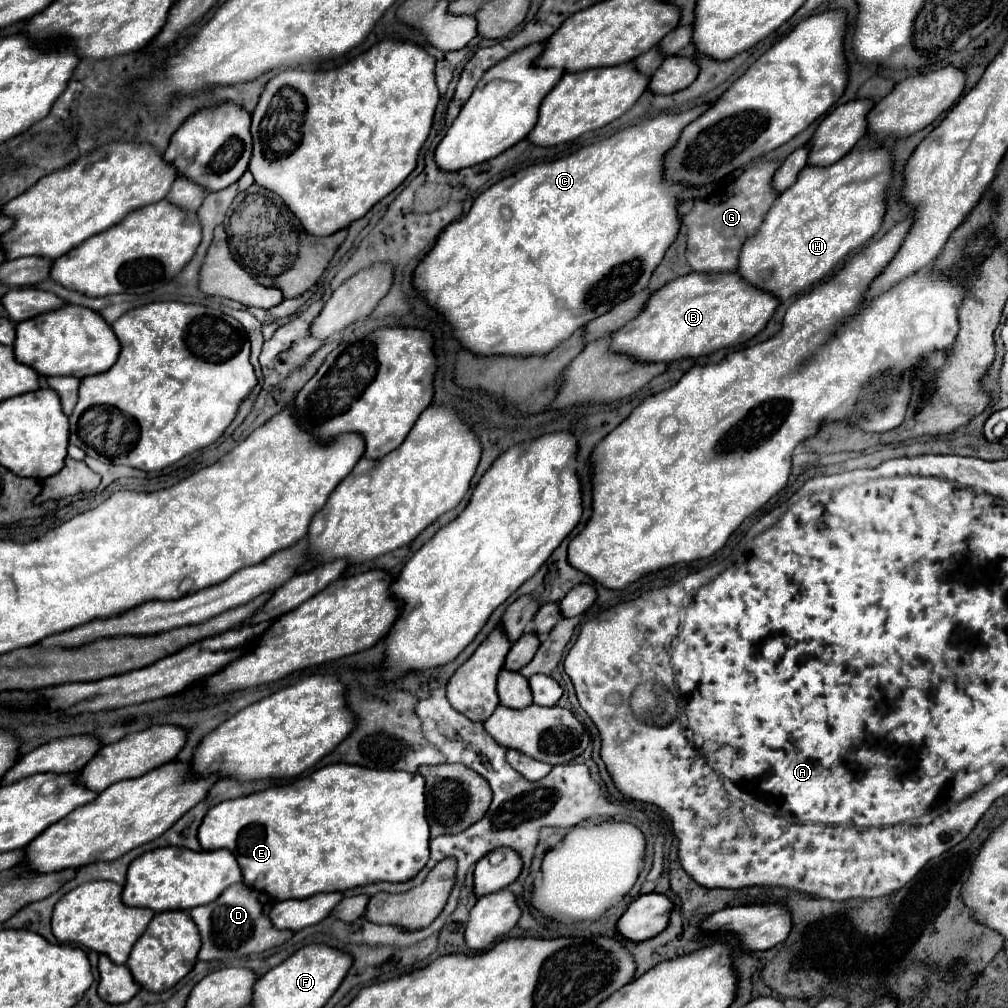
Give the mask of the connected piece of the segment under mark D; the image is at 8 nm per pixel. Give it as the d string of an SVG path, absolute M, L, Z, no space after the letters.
M239 882L227 888L215 902L197 906L191 910L191 918L195 920L199 934L201 934L201 950L199 960L223 960L223 958L235 958L235 956L249 956L265 952L267 948L281 946L287 942L293 934L287 930L275 930L271 926L271 920L267 918L267 912L271 910L271 900L265 896L265 910L263 910L263 894L249 888L247 884Z

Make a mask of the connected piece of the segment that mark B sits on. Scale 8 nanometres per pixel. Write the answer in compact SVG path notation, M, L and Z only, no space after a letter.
M691 272L667 282L647 300L647 308L611 334L615 352L631 352L639 360L675 362L681 358L709 356L721 348L739 346L759 334L777 310L773 294L753 288L737 272L699 274Z

